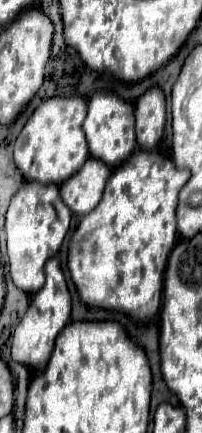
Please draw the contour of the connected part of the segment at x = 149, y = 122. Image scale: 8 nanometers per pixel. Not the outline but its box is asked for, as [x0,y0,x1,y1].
[135,87,165,151]

